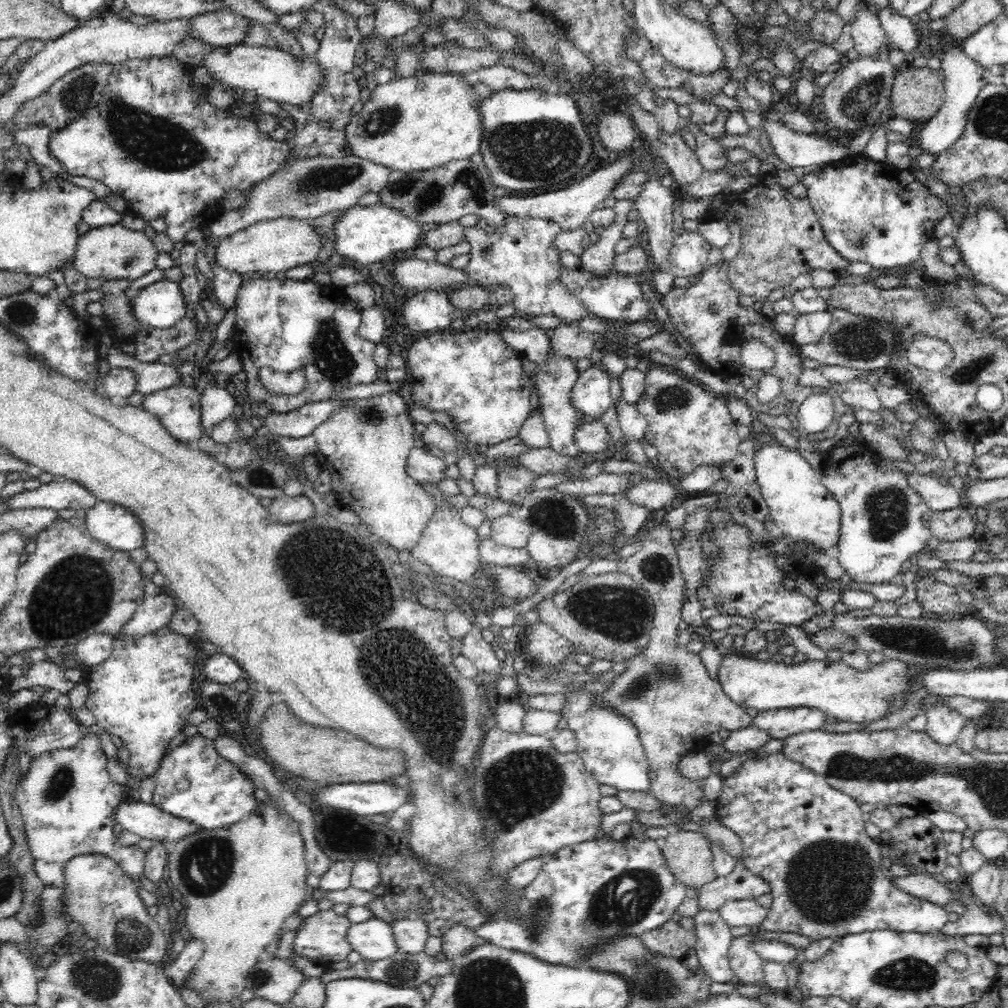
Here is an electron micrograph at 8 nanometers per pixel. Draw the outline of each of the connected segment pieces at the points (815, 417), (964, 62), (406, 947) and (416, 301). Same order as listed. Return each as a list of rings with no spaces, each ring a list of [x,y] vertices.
[[[812,394],[802,402],[797,412],[800,430],[804,434],[826,431],[831,425],[835,414],[832,397],[823,394]]]
[[[941,45],[937,49],[937,55],[941,60],[941,70],[945,78],[944,103],[942,103],[940,111],[924,124],[924,129],[920,132],[920,140],[916,142],[924,153],[930,155],[941,154],[958,142],[958,138],[962,136],[962,132],[966,128],[968,115],[979,92],[990,82],[986,78],[988,71],[966,55],[961,46]]]
[[[404,918],[391,925],[400,953],[418,954],[424,950],[429,934],[427,924],[421,918]]]
[[[448,288],[440,290],[410,289],[407,299],[403,302],[402,323],[408,331],[414,332],[444,332],[449,330],[450,322],[458,318],[466,319],[476,315],[482,326],[494,322],[497,316],[492,311],[458,310],[449,300]]]

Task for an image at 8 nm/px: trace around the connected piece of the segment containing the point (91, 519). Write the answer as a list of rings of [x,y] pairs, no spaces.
[[[97,501],[86,509],[85,519],[90,536],[111,549],[130,552],[143,546],[142,523],[122,505]]]

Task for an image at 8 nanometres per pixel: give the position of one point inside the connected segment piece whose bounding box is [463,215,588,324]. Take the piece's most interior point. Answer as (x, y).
(519, 254)

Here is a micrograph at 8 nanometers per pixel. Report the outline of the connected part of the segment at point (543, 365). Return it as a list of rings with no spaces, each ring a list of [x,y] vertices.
[[[532,327],[526,332],[504,329],[500,337],[510,349],[518,351],[521,356],[537,364],[537,375],[535,377],[530,375],[530,381],[538,389],[542,421],[544,421],[546,433],[550,437],[550,442],[548,442],[550,446],[548,447],[564,456],[578,455],[580,452],[573,438],[576,429],[580,426],[580,418],[584,416],[579,414],[577,408],[571,403],[572,388],[574,388],[580,374],[576,369],[576,359],[558,356],[553,352],[549,336],[545,333],[545,329],[540,327]]]

